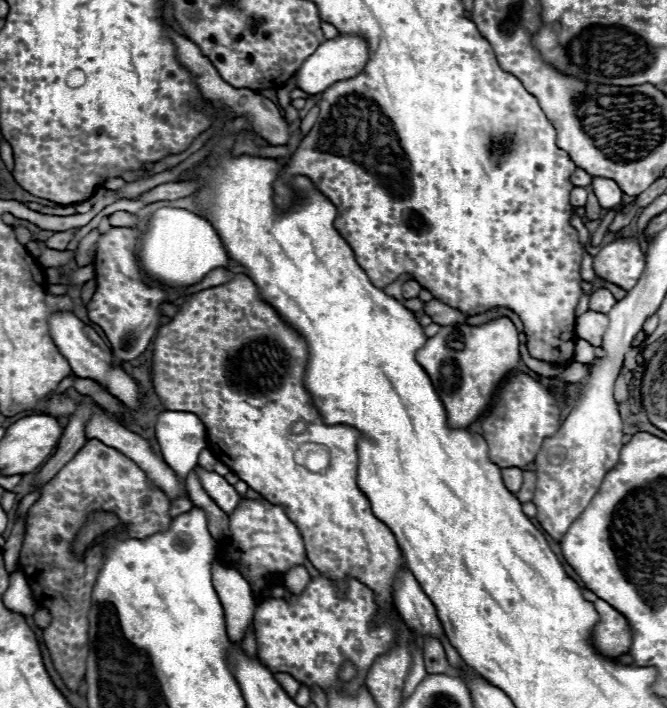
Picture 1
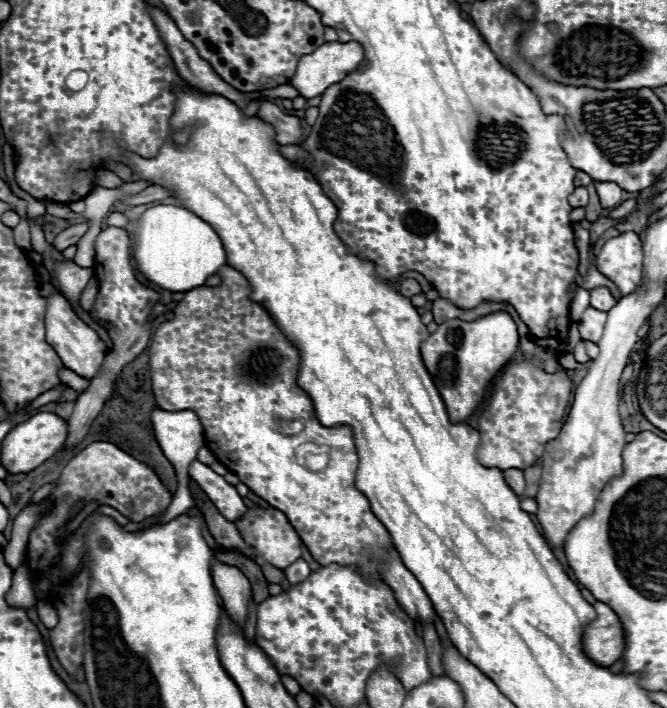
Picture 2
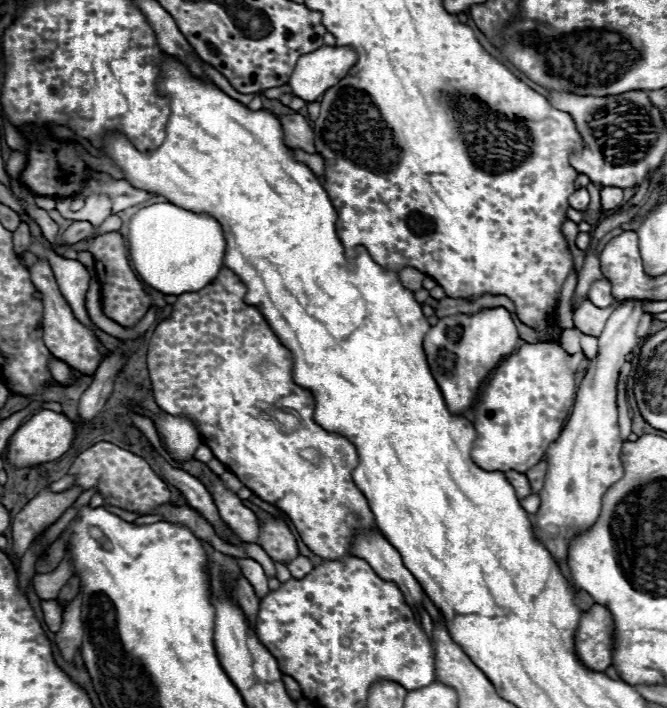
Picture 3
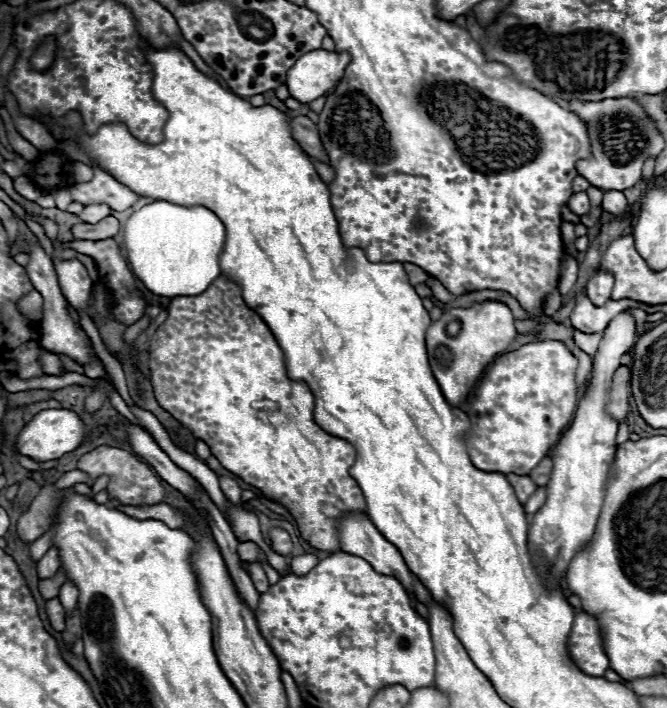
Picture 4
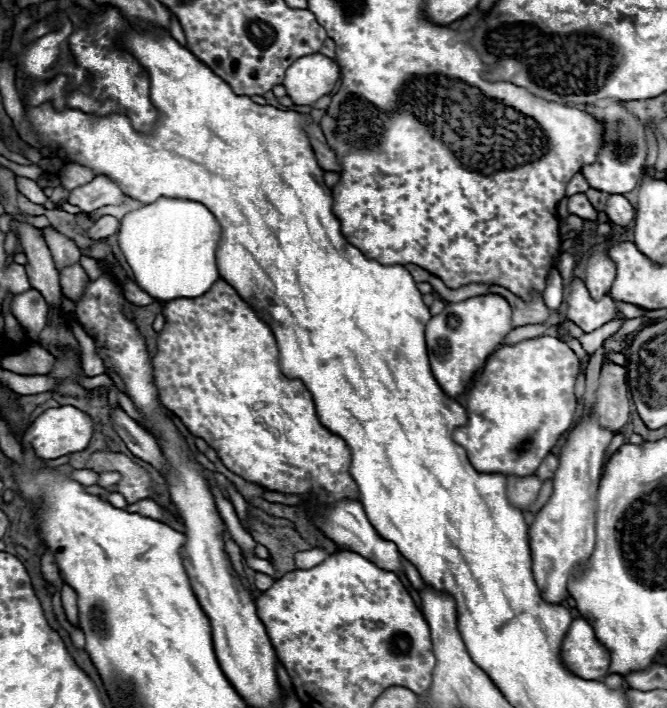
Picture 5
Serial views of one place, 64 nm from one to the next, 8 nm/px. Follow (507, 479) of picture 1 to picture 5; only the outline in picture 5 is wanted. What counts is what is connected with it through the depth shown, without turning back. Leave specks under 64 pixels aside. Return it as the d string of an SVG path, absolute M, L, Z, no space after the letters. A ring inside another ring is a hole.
M528 476L528 478L508 478L506 484L506 492L508 492L508 500L512 506L520 508L520 510L528 510L540 492L542 480L538 476Z

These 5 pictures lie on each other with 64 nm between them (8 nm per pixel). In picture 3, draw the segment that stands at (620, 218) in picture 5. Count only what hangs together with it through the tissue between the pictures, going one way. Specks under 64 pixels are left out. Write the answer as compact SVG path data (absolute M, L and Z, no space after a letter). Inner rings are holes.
M602 186L602 188L600 188L600 196L602 196L602 208L604 208L604 210L616 210L616 208L622 208L622 206L624 206L622 188Z

